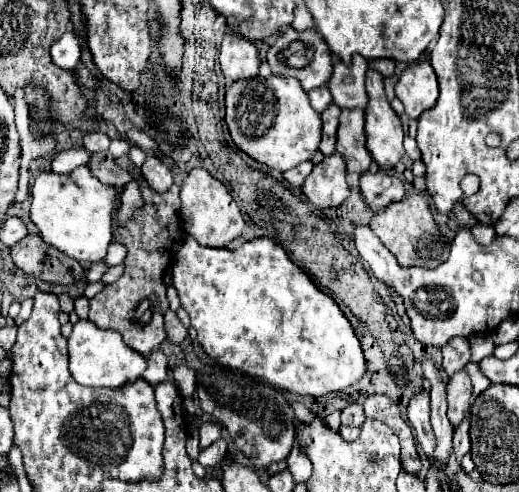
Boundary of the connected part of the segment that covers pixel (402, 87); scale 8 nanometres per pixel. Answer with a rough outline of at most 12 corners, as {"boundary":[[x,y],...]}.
{"boundary":[[430,62],[408,66],[396,96],[418,120],[438,100]]}

